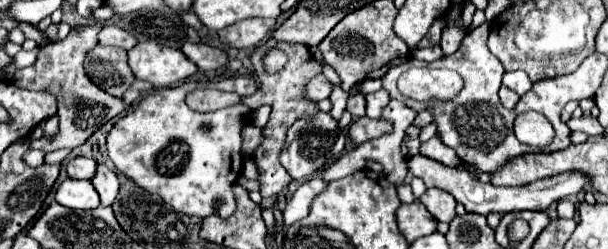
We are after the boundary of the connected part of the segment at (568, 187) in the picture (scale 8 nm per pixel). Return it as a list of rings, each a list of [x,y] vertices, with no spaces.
[[[414,155],[406,159],[408,169],[412,175],[422,177],[426,187],[438,187],[454,195],[456,201],[462,201],[468,213],[478,213],[478,215],[488,215],[492,211],[496,213],[510,213],[510,211],[546,211],[554,201],[560,201],[568,195],[580,193],[588,185],[588,175],[580,175],[580,171],[566,171],[566,175],[552,175],[552,179],[538,179],[536,183],[520,185],[520,187],[494,187],[490,183],[480,183],[476,181],[468,171],[458,171],[454,167],[446,167],[434,159],[428,159],[424,155]]]

